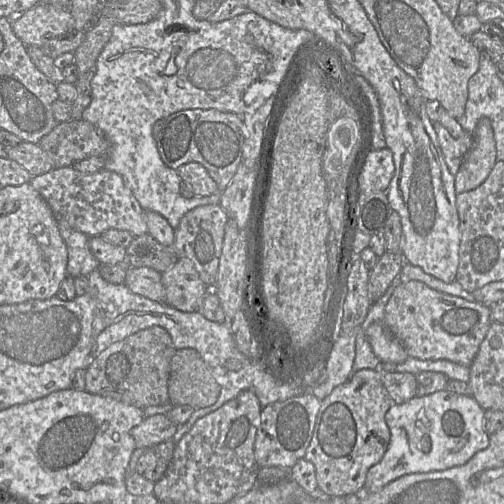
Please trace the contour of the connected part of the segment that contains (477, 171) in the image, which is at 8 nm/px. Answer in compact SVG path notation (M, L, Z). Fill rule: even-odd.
M489 118L479 120L474 142L454 176L456 194L468 192L480 186L489 176L496 159L496 145Z

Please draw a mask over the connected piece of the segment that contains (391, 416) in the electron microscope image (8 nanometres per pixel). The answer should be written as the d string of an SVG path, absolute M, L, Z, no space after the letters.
M447 390L393 404L385 416L391 434L390 443L382 460L369 469L364 491L377 492L408 474L464 465L489 445L490 435L484 429L484 416L485 411L472 396Z

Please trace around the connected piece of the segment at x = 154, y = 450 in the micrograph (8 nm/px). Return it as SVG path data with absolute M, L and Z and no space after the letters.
M172 439L147 448L138 460L136 473L151 482L158 482L173 459L175 447Z

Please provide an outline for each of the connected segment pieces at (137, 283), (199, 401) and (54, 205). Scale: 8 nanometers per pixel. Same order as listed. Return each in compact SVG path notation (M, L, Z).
M130 267L124 284L134 293L165 303L165 288L162 274L149 267Z
M184 348L176 350L171 359L168 392L172 404L189 405L198 410L215 404L221 393L221 387L200 353L192 348Z
M67 166L33 176L30 183L47 202L58 223L59 220L64 220L73 229L89 237L100 235L109 229L125 230L134 237L148 233L145 210L125 185L122 176L116 172L103 169L84 174L73 166Z

